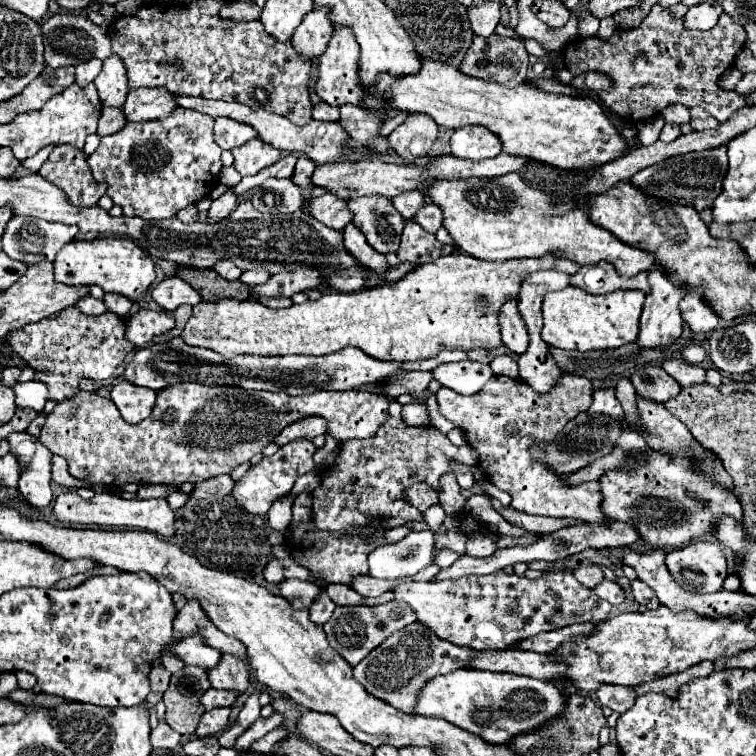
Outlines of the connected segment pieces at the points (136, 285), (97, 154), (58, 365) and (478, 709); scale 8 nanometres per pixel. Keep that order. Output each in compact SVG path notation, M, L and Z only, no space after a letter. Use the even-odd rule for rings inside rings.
M95 238L95 240L75 240L61 248L55 262L55 280L73 286L91 286L97 284L105 292L121 294L133 302L137 302L149 286L155 282L155 264L143 248L139 248L133 240L123 238Z
M177 110L175 116L149 120L149 122L127 122L127 128L117 134L101 138L99 148L89 156L89 166L97 182L109 186L107 194L115 204L123 208L125 216L141 216L145 220L165 220L175 216L185 204L203 200L219 182L221 172L221 148L213 140L211 116L195 110Z
M75 306L65 308L55 318L43 318L23 326L7 336L13 350L35 370L35 380L47 384L49 398L55 402L67 400L83 376L93 380L109 380L125 356L135 348L125 340L125 324L119 316L105 312L99 316L85 316Z
M459 670L447 676L429 680L419 696L417 714L439 716L447 722L477 734L489 744L507 744L519 734L533 732L543 724L561 716L567 706L567 696L557 682L533 680L511 672Z

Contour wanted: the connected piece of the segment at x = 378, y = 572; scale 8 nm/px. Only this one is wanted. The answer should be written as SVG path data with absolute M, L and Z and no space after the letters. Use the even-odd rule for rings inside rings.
M432 530L409 532L403 540L383 544L369 554L369 576L383 578L383 580L395 580L395 578L403 578L403 576L413 576L431 564L437 564L439 568L449 568L457 558L459 558L457 552L435 546Z

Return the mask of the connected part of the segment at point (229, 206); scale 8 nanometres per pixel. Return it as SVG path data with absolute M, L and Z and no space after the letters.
M227 188L225 194L221 194L219 198L213 200L213 204L209 208L207 222L215 222L215 220L227 218L237 208L237 200L239 200L239 196L233 192L233 188Z

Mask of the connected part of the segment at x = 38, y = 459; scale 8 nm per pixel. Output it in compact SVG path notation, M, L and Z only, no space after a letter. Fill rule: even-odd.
M15 432L7 438L11 454L21 464L19 494L35 508L47 508L53 500L51 492L51 450L29 432Z

